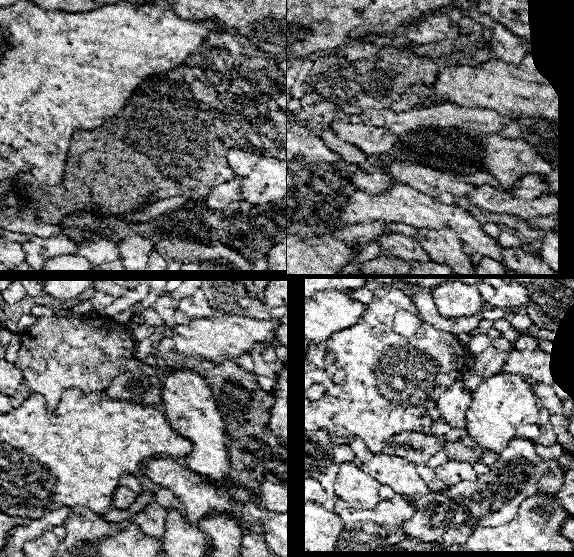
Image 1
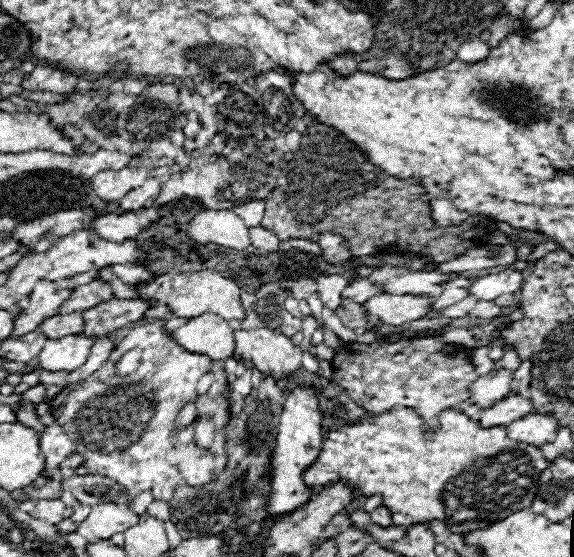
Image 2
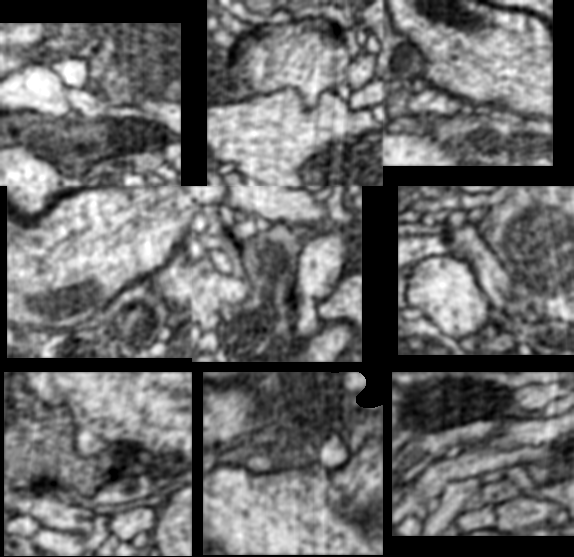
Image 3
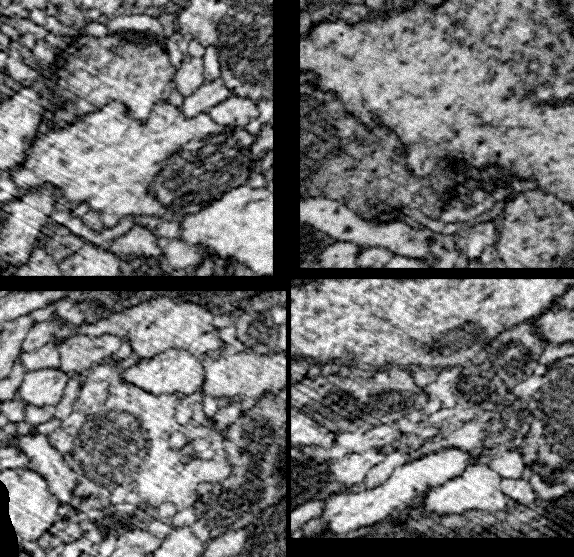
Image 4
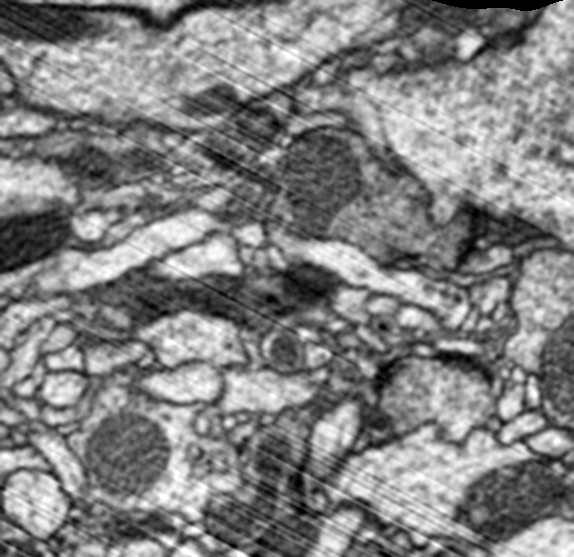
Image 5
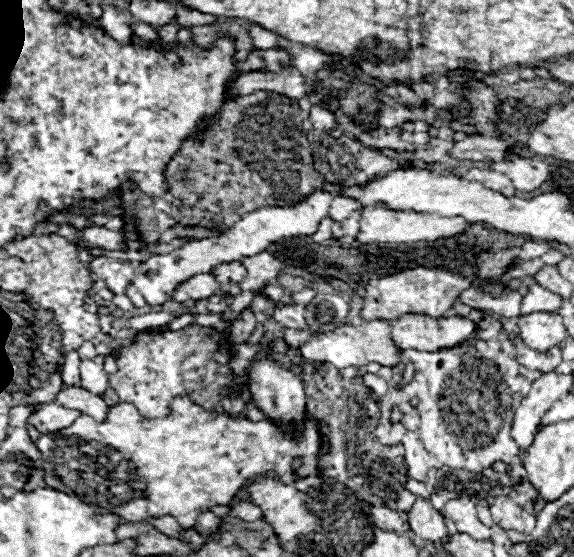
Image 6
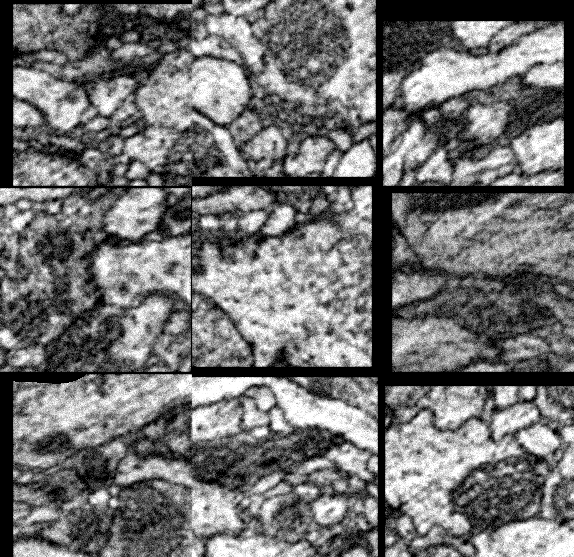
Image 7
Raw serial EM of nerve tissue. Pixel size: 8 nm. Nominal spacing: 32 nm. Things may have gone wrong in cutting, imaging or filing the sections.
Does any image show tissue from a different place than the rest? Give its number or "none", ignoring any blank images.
none

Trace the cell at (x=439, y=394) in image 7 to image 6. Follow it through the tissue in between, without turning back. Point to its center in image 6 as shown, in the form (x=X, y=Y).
(x=162, y=364)

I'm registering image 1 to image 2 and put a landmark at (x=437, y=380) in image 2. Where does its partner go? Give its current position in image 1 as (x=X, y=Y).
(x=41, y=363)

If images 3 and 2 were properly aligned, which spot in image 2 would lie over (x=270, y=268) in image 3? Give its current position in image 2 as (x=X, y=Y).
(x=252, y=436)

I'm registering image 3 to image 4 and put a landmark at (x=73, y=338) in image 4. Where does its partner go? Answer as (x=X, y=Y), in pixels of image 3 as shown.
(x=515, y=500)

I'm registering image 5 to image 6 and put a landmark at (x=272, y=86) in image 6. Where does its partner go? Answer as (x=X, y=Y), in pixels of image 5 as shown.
(x=316, y=124)

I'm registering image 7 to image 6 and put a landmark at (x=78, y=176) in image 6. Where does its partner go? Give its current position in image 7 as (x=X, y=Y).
(x=322, y=356)

